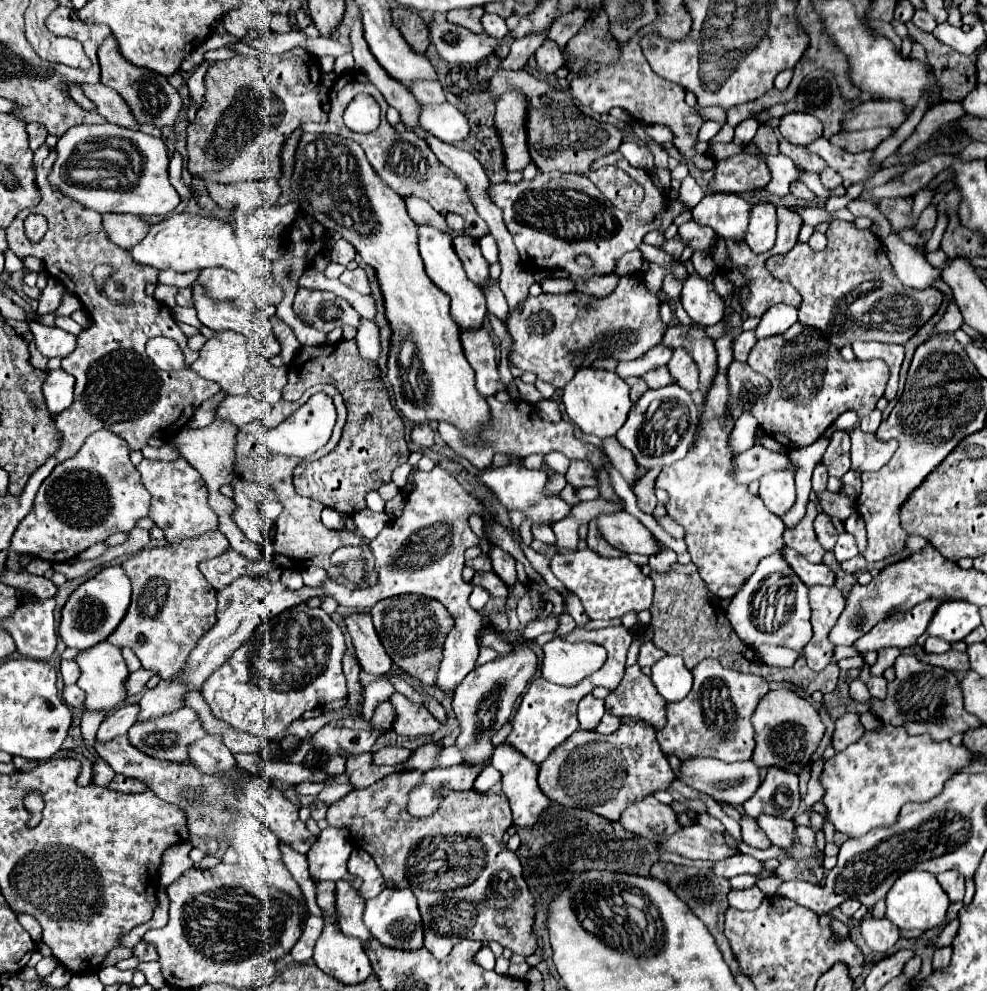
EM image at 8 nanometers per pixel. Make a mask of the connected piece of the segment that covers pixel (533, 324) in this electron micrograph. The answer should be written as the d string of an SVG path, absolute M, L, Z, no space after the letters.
M641 274L621 276L617 288L605 298L593 298L583 292L569 294L539 294L527 296L525 304L517 308L517 312L509 312L505 326L513 340L513 348L509 352L509 362L523 372L533 372L537 378L553 384L555 388L563 388L573 380L575 370L583 366L591 366L597 358L615 358L615 360L635 360L635 356L645 356L649 348L661 342L665 334L665 324L659 316L661 300L645 290L645 280Z

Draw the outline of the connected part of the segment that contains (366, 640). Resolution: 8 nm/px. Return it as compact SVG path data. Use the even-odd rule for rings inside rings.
M351 614L345 618L345 626L349 630L357 660L363 668L363 672L373 674L377 678L389 674L393 662L387 656L385 648L379 642L379 636L373 628L369 614Z

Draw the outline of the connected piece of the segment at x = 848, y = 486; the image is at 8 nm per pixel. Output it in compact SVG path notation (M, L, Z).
M849 470L843 478L843 492L845 494L849 494L849 496L859 496L859 492L861 492L862 482L860 479L860 475L857 472L853 472L853 470Z

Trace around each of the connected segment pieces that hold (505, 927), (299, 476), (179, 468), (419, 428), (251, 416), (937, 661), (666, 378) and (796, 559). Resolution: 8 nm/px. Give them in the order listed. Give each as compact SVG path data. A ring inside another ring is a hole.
M421 770L397 772L385 776L381 780L381 788L369 786L365 790L349 792L345 798L329 806L329 826L349 830L355 846L373 856L377 868L383 872L387 880L387 886L413 888L423 918L425 948L437 960L445 958L447 952L463 938L485 942L495 940L501 946L513 950L513 954L531 956L537 950L537 938L533 934L535 898L529 892L529 886L525 884L519 858L515 856L515 852L509 852L501 840L503 832L511 826L509 800L505 800L505 794L479 794L475 790L441 792L441 804L437 812L433 812L433 816L427 818L415 818L407 812L407 796L417 784L421 784L421 776Z
M343 340L315 348L303 346L289 364L287 388L331 384L341 392L347 406L347 424L339 444L327 456L315 462L297 464L293 472L295 492L347 516L361 512L365 508L365 494L377 490L381 484L391 482L391 472L409 458L403 420L393 410L389 394L379 378L379 370L373 370L373 366L373 362L361 358L355 340Z
M143 458L137 470L141 472L143 486L151 494L149 518L165 530L165 538L169 542L181 542L183 538L195 538L209 530L217 530L217 514L207 504L207 486L201 474L185 458L173 462Z
M417 424L411 432L411 440L419 446L425 446L425 448L433 446L433 438L435 438L435 430L429 424Z
M227 396L219 404L215 418L227 418L235 426L243 426L249 422L257 422L257 420L267 418L271 414L271 410L273 410L271 404L257 400L253 396Z
M949 650L947 654L923 654L921 662L931 664L931 666L941 666L941 668L947 668L947 670L959 670L959 672L969 670L967 654L955 652L955 650Z
M659 366L655 370L649 370L645 376L643 376L645 384L653 390L657 388L663 388L663 386L669 386L673 384L673 376L669 376L669 368L667 366Z
M783 548L783 556L789 562L789 566L797 572L797 576L803 580L805 586L833 586L835 584L835 572L825 566L825 564L811 564L809 560L805 560L799 552L791 550L791 548Z

